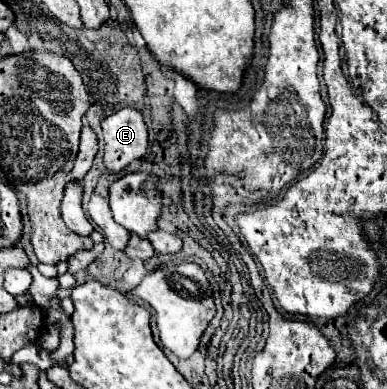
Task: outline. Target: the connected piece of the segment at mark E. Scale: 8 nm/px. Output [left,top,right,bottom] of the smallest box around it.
[103,108,149,172]

